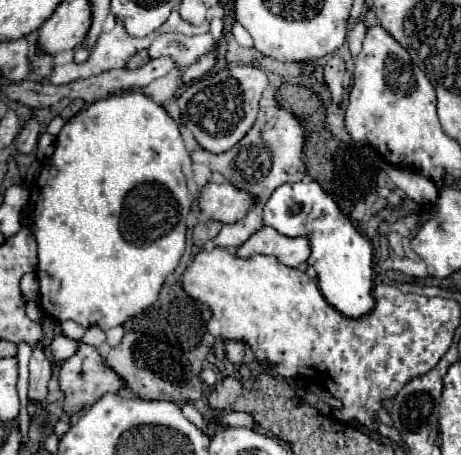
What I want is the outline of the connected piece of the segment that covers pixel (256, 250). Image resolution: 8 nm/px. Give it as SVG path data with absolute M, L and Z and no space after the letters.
M263 226L257 234L251 234L245 244L235 252L239 258L249 258L255 254L271 254L285 266L299 266L309 258L309 246L305 238L287 238L271 226Z

